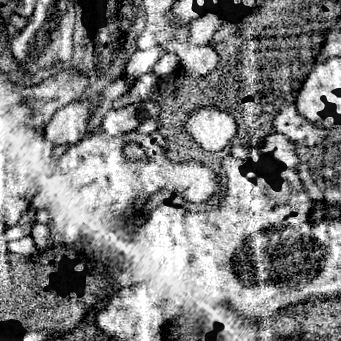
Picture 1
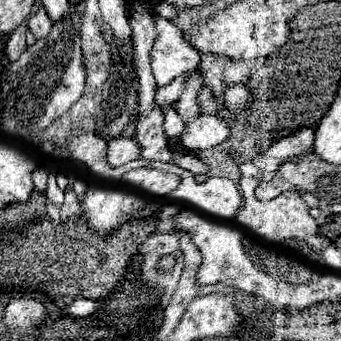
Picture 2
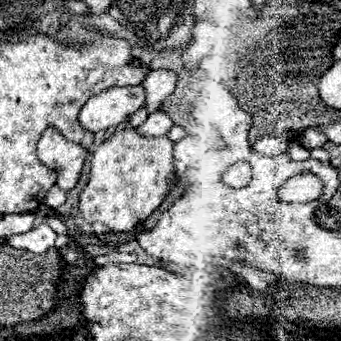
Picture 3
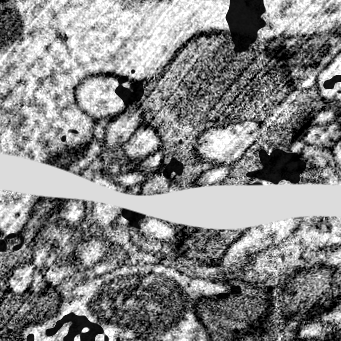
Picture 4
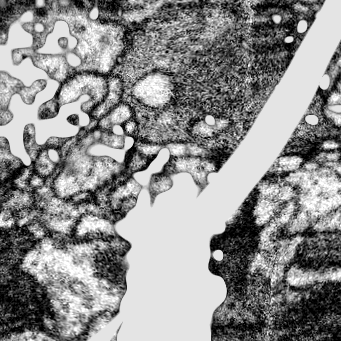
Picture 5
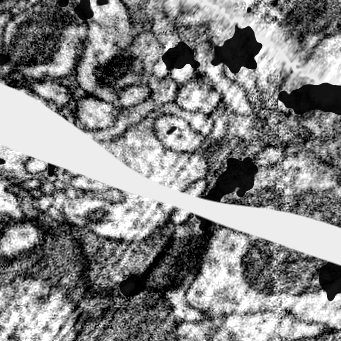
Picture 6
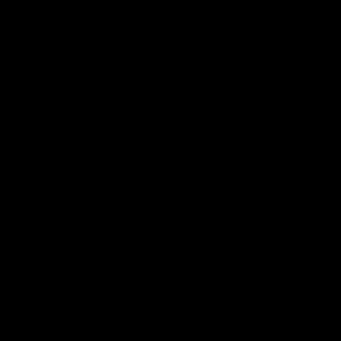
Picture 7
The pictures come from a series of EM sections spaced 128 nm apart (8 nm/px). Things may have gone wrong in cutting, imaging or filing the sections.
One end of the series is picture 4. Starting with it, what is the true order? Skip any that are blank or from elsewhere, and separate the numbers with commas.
4, 5, 3, 1, 2, 6

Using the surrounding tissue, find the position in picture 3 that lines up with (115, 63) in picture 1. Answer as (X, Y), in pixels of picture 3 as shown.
(152, 68)

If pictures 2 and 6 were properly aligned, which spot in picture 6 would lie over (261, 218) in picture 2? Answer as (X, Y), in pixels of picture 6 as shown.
(282, 173)

